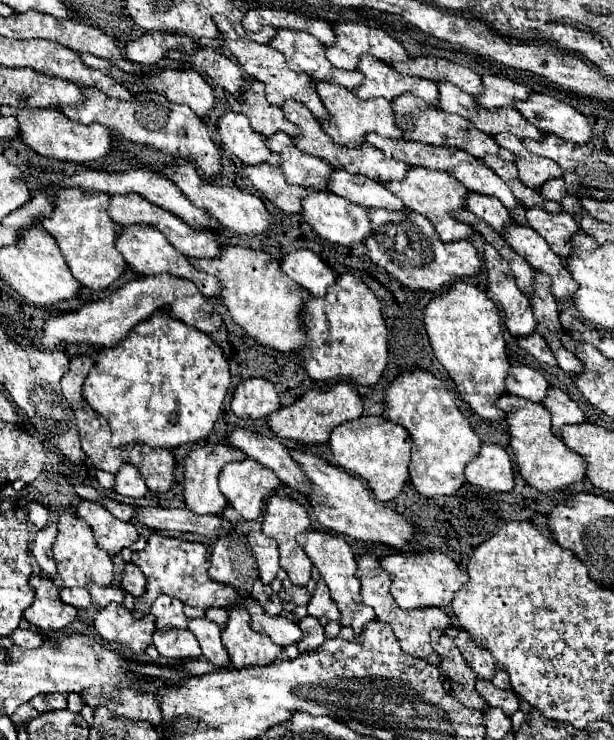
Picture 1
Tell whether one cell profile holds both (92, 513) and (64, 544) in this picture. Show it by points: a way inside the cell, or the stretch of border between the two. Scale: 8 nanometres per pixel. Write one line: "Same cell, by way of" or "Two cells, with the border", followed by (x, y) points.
Two cells, with the border (75, 509), (77, 517), (85, 519), (88, 526), (91, 526), (99, 547), (112, 556)

